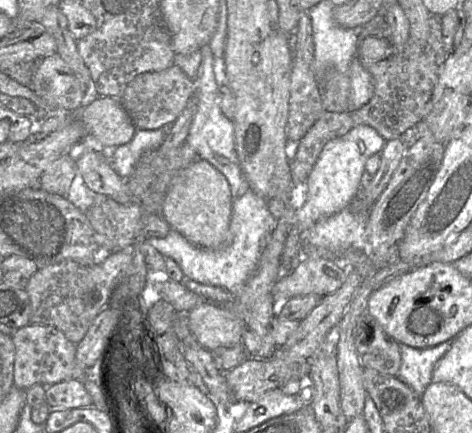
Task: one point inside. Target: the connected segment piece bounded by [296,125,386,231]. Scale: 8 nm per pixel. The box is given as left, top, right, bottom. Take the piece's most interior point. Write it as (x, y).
(337, 176)

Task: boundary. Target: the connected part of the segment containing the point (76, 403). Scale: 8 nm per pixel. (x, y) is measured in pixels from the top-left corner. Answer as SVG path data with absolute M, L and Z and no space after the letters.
M81 379L65 380L45 387L51 410L93 408L93 399Z

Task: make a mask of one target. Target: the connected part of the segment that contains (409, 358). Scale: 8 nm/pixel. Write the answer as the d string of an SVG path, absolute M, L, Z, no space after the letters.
M448 340L422 349L400 344L401 366L397 376L418 396L422 397L432 382L435 365L450 349L451 344L452 340Z

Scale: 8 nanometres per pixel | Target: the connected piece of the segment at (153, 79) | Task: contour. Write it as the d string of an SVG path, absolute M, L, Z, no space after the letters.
M173 65L162 71L138 74L119 100L137 129L158 130L171 126L178 119L194 93L194 81L178 65Z

